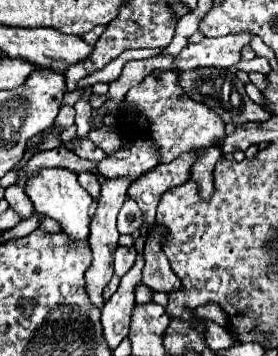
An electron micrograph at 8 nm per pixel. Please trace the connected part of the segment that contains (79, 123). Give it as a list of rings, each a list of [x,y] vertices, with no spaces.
[[[87,86],[84,88],[83,97],[78,100],[74,108],[76,110],[75,125],[77,126],[77,139],[83,139],[88,136],[90,129],[89,118],[91,117],[92,107],[89,103],[89,98],[92,94],[92,87]]]

